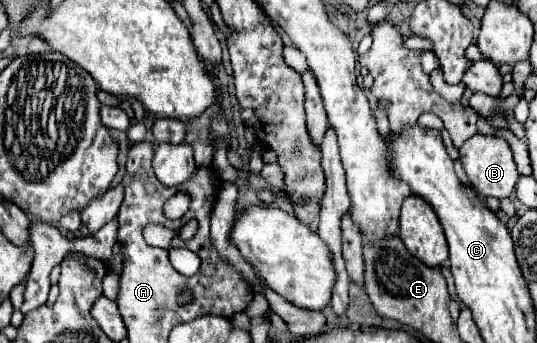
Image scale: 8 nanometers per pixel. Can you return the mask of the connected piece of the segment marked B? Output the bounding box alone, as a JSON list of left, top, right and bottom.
[460,135,518,199]

